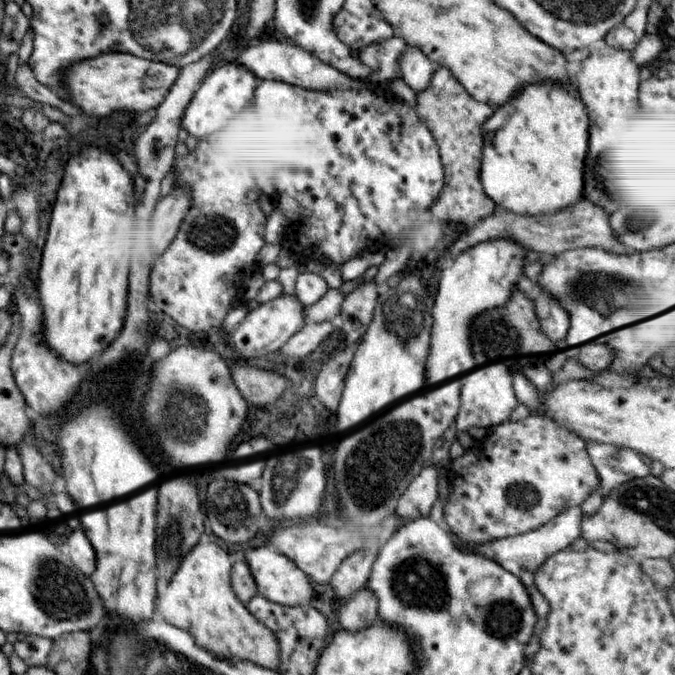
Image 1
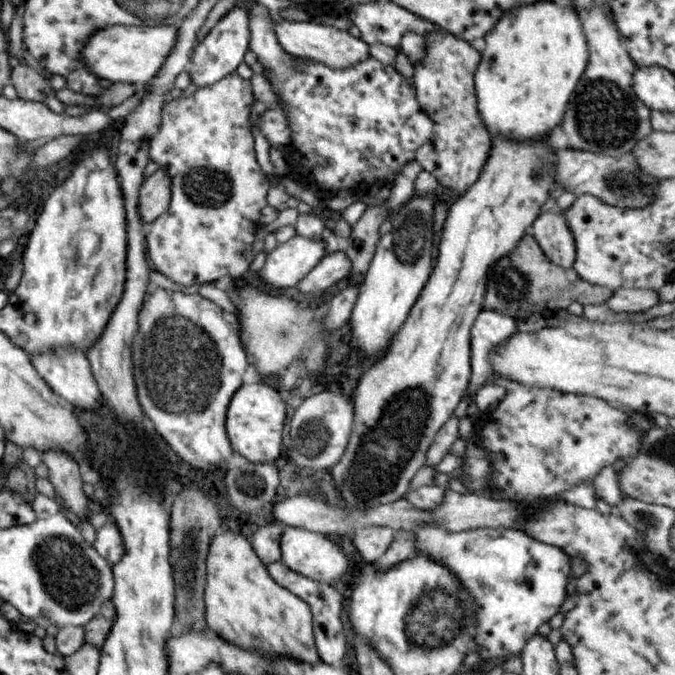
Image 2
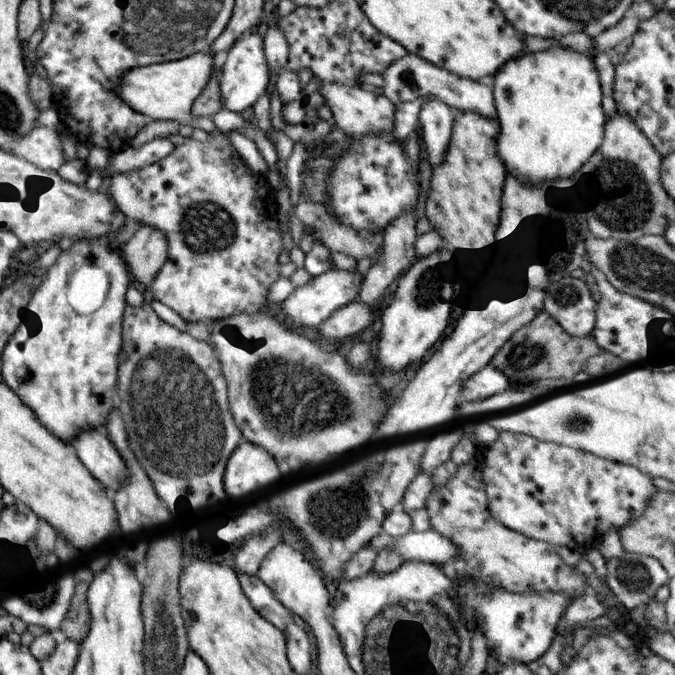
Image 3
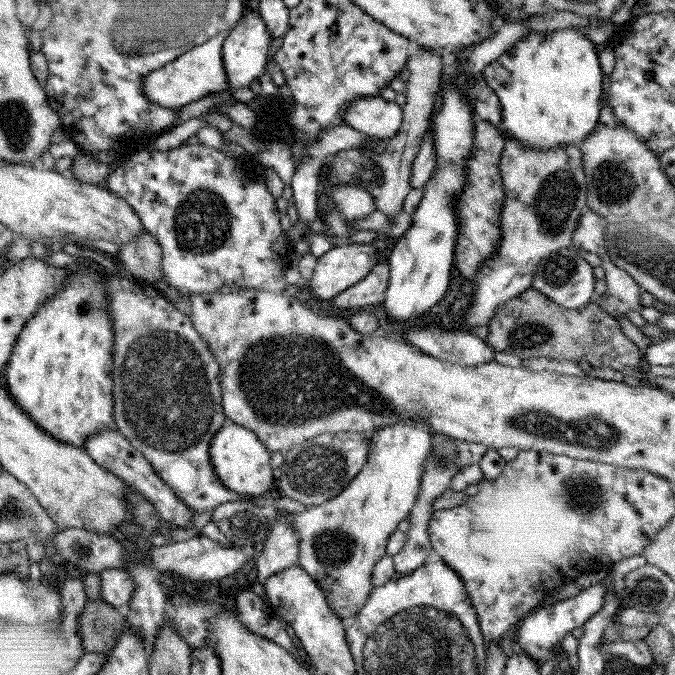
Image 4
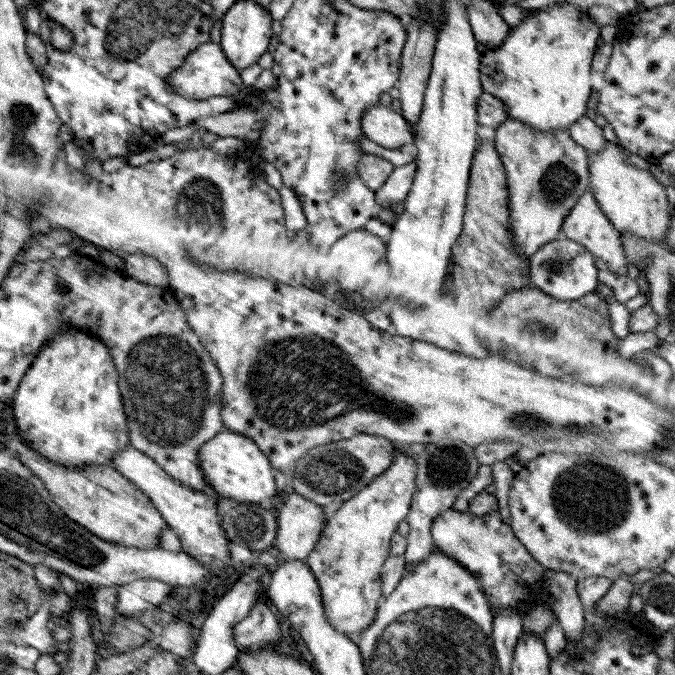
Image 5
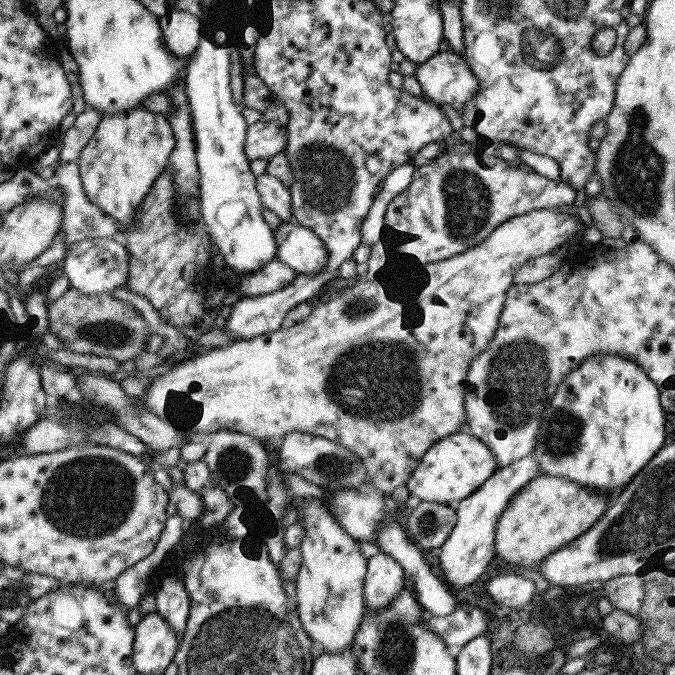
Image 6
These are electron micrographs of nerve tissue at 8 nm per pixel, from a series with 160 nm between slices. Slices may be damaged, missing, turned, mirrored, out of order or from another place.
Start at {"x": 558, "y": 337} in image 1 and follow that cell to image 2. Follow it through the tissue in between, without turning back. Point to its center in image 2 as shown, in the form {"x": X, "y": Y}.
{"x": 552, "y": 232}

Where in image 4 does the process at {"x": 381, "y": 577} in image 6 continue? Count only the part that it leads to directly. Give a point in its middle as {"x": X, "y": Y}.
{"x": 296, "y": 597}

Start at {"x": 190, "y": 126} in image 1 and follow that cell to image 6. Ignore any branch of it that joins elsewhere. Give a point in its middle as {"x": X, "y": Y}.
{"x": 415, "y": 18}

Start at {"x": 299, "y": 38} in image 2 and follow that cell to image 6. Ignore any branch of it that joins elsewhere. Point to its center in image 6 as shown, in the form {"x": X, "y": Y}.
{"x": 262, "y": 140}

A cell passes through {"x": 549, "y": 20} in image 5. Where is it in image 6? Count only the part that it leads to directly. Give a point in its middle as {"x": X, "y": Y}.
{"x": 120, "y": 53}

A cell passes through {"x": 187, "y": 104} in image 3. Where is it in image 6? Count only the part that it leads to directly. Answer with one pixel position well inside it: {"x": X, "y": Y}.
{"x": 446, "y": 79}

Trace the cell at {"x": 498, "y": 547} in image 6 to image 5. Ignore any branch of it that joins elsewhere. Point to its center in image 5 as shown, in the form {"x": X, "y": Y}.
{"x": 102, "y": 499}

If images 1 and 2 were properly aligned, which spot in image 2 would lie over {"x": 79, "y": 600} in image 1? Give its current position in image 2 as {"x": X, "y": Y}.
{"x": 103, "y": 586}

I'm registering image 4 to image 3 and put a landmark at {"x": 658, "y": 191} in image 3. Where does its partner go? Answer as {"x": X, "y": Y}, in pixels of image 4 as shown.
{"x": 651, "y": 172}

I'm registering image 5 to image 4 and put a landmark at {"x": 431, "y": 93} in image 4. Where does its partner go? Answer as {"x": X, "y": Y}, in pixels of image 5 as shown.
{"x": 425, "y": 91}

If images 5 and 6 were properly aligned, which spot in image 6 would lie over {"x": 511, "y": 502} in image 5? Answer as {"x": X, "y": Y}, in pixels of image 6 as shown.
{"x": 169, "y": 500}

